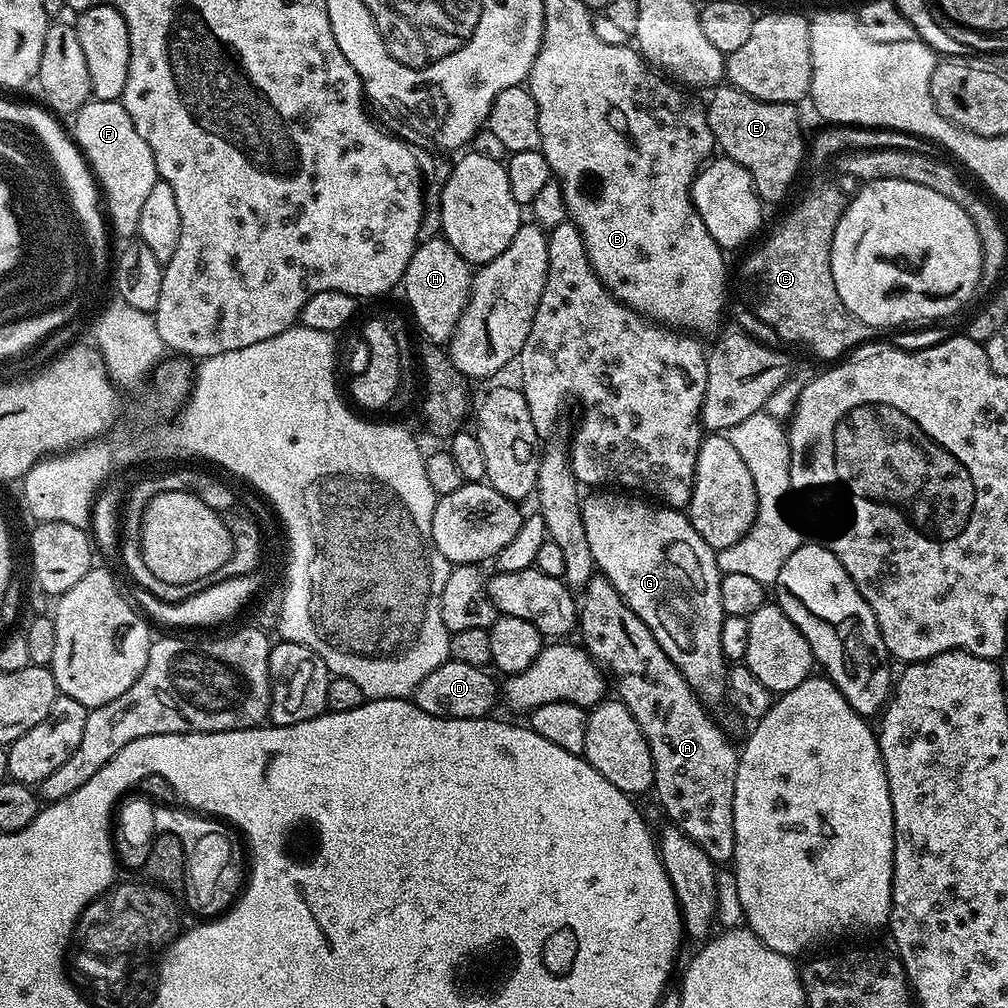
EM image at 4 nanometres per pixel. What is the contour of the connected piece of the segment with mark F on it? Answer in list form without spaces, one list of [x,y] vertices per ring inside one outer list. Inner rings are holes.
[[[89,99],[88,103],[83,104],[79,112],[75,113],[74,120],[74,141],[99,185],[111,231],[116,231],[120,236],[135,237],[142,206],[158,179],[150,146],[146,146],[142,134],[138,134],[130,114],[126,114],[120,100]]]

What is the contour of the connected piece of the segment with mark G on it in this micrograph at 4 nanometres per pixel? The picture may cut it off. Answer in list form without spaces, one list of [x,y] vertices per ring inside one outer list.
[[[598,490],[588,495],[581,499],[580,513],[592,560],[599,573],[611,582],[638,618],[646,623],[696,695],[710,706],[722,702],[727,693],[728,661],[722,654],[721,634],[725,617],[721,602],[722,568],[718,566],[715,549],[694,530],[692,521],[679,509],[665,508],[614,490]]]

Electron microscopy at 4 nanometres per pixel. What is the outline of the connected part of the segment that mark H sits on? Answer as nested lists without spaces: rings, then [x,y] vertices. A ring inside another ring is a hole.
[[[437,238],[425,244],[417,243],[404,271],[402,289],[404,300],[427,343],[444,346],[452,339],[472,289],[473,275],[473,265],[465,262],[462,254],[458,254],[458,250],[454,250],[448,240]]]

